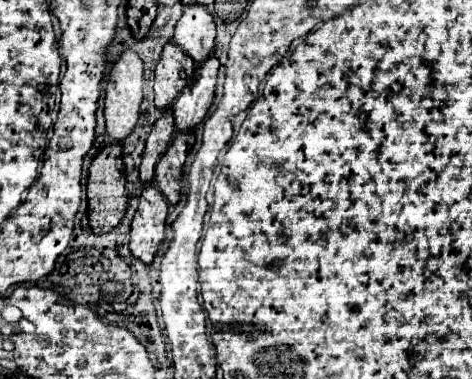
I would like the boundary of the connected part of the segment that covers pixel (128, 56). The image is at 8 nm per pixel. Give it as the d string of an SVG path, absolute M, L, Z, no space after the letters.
M124 51L120 59L112 65L110 79L106 85L106 101L104 101L104 117L106 117L106 131L110 139L124 141L140 117L140 103L142 103L142 87L144 87L144 65L140 57L132 51Z

